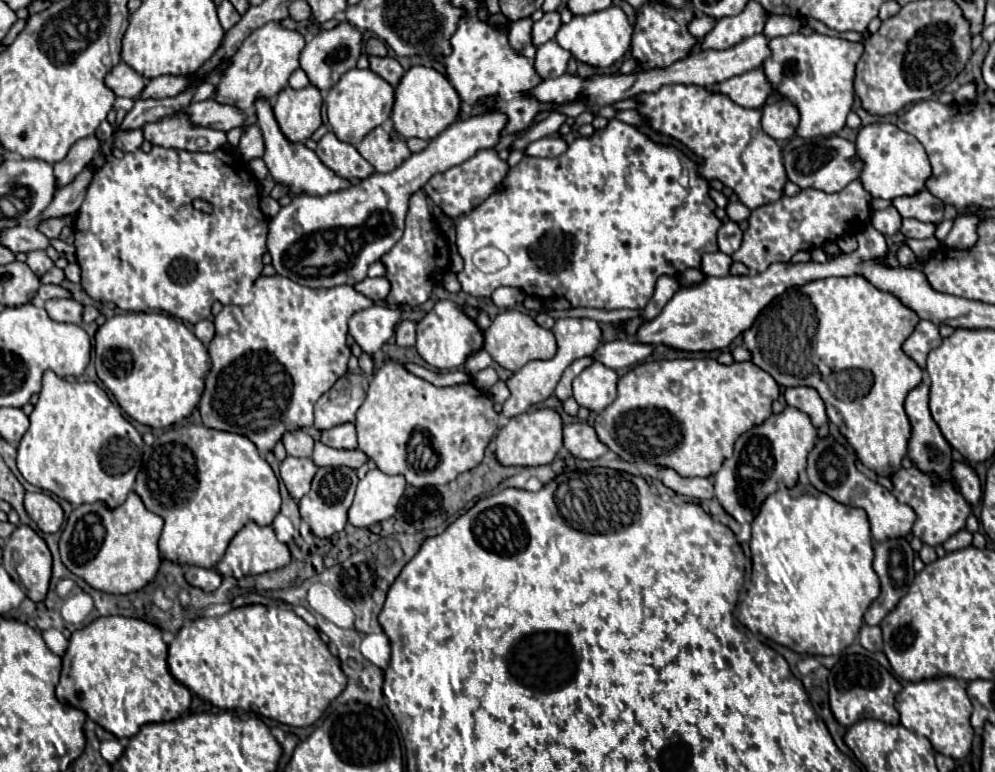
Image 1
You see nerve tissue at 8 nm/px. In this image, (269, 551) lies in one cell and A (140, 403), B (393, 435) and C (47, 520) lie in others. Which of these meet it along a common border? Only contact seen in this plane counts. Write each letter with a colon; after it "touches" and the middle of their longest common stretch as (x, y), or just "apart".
A: apart
B: apart
C: apart

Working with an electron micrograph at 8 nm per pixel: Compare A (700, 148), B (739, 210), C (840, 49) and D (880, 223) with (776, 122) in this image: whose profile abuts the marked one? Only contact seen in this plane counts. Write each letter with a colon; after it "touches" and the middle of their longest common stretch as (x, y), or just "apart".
A: touches (766, 131)
B: apart
C: touches (795, 107)
D: apart

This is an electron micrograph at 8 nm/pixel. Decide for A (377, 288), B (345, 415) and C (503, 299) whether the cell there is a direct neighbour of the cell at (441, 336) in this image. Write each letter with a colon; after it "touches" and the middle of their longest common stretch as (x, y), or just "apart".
A: apart
B: apart
C: apart

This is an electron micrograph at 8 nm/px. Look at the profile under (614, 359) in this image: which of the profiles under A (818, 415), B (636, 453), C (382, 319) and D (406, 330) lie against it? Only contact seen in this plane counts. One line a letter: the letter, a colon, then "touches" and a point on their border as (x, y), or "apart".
A: apart
B: touches (636, 364)
C: apart
D: apart

